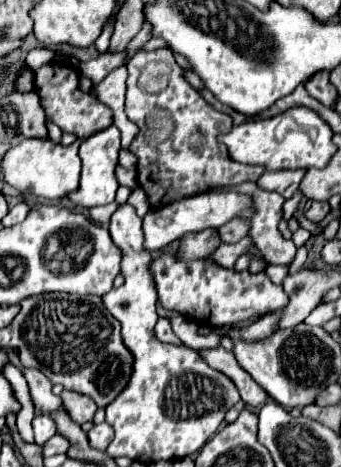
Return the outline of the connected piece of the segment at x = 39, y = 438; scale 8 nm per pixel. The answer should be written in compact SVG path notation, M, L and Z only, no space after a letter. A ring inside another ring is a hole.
M35 416L31 426L35 432L35 442L39 446L43 446L43 442L47 442L55 434L55 422L51 422L49 416Z

